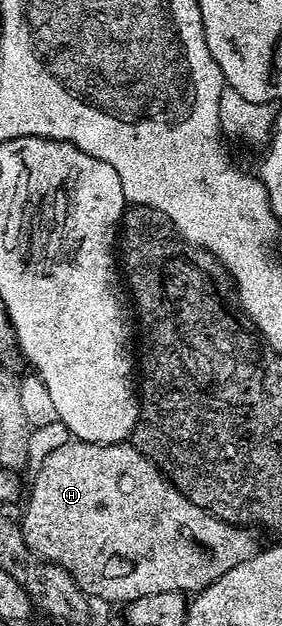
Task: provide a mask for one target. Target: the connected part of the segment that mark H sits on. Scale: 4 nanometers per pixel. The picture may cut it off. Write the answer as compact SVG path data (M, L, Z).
M73 438L67 439L67 444L58 444L42 460L34 481L30 484L30 497L26 500L26 509L20 515L24 542L45 560L50 560L56 566L68 570L72 578L85 592L87 597L98 600L111 600L119 606L125 605L136 598L144 598L148 594L164 594L165 592L181 592L183 594L197 594L208 585L216 582L221 575L227 574L234 566L248 561L260 551L258 544L259 535L249 532L238 531L234 528L225 528L217 520L210 520L209 516L203 515L194 505L187 504L187 499L180 490L165 474L153 464L140 450L134 448L133 443L123 442L120 444L97 444L96 442L84 442Z

